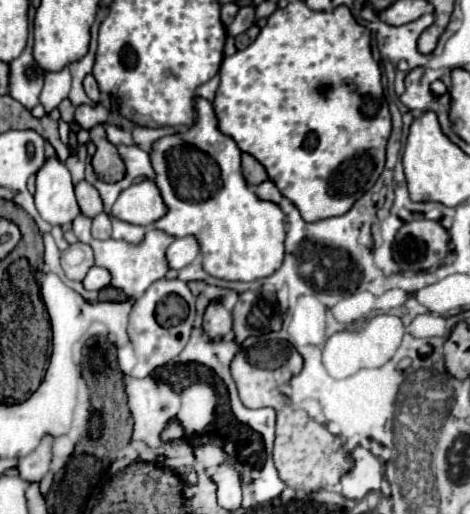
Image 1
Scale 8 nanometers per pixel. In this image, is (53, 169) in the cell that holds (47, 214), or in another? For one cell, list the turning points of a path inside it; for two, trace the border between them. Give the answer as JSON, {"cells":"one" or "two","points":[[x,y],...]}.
{"cells":"one","points":[[44,202]]}

